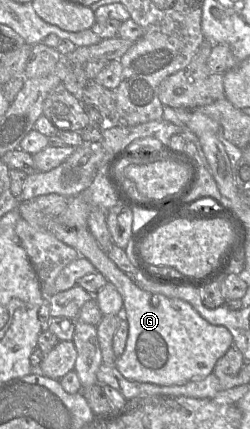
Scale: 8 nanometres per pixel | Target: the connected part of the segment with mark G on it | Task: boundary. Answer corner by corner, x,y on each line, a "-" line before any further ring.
33,199
19,203
18,210
21,218
32,227
46,231
76,249
122,296
122,315
128,322
128,337
124,352
116,358
115,367
126,379
160,386
200,380
213,372
216,362
233,346
233,337
227,328
208,323
188,302
141,289
130,275
109,259
88,227
68,228
60,224
56,216
37,210

